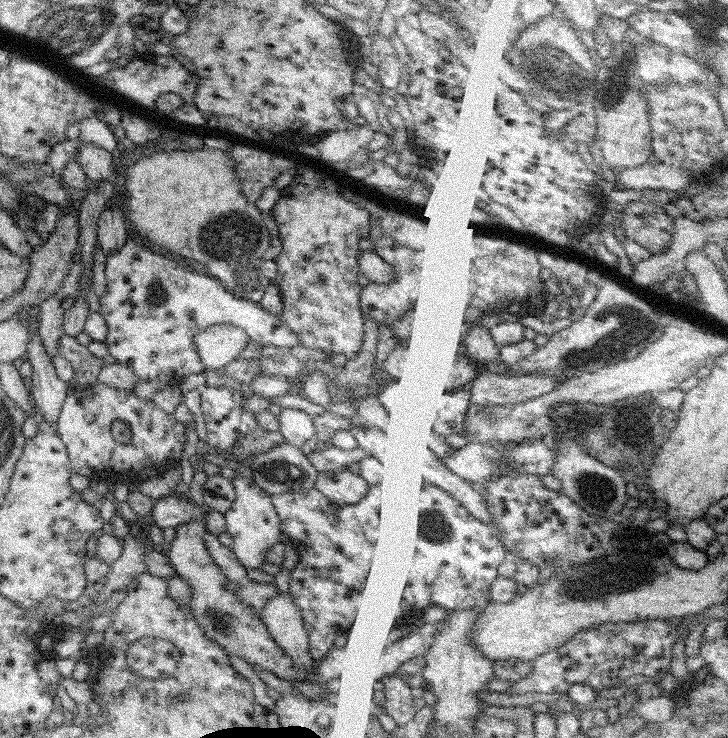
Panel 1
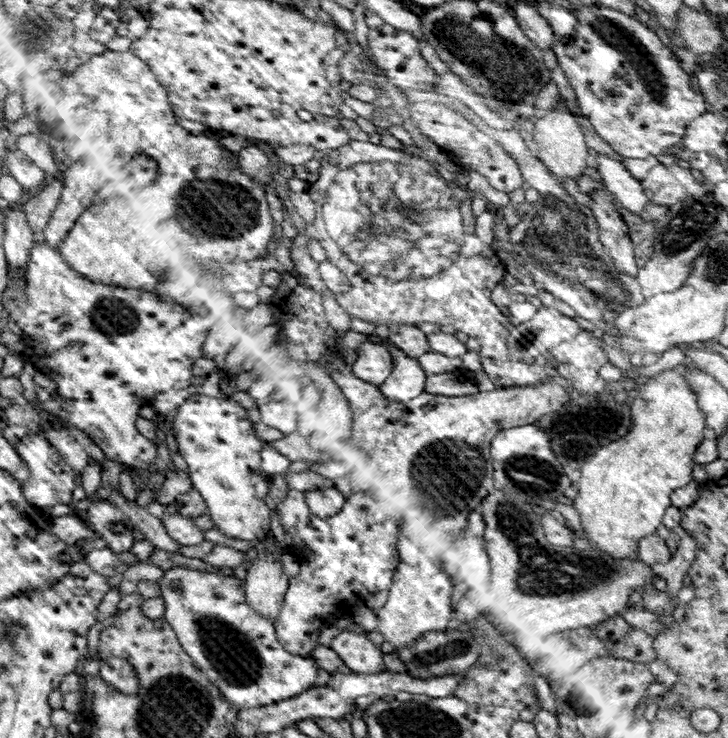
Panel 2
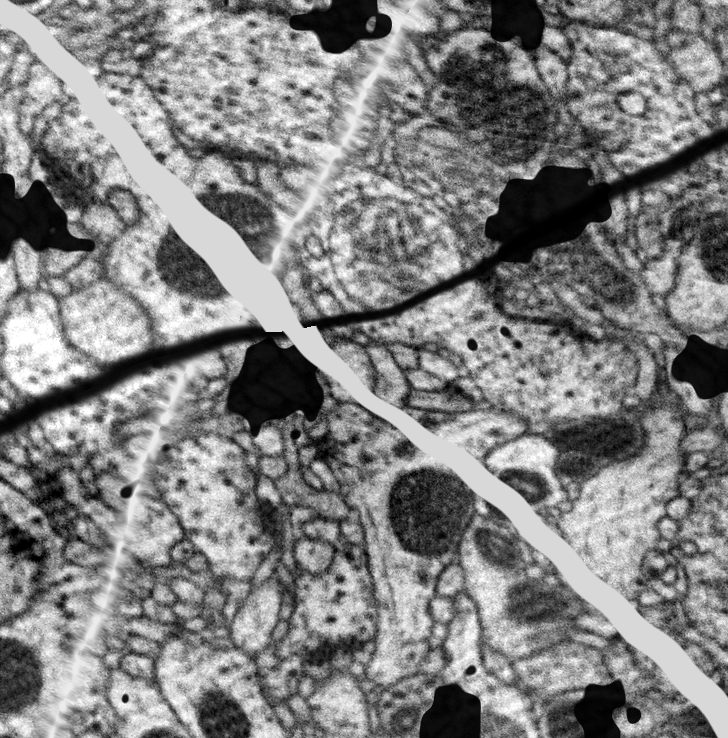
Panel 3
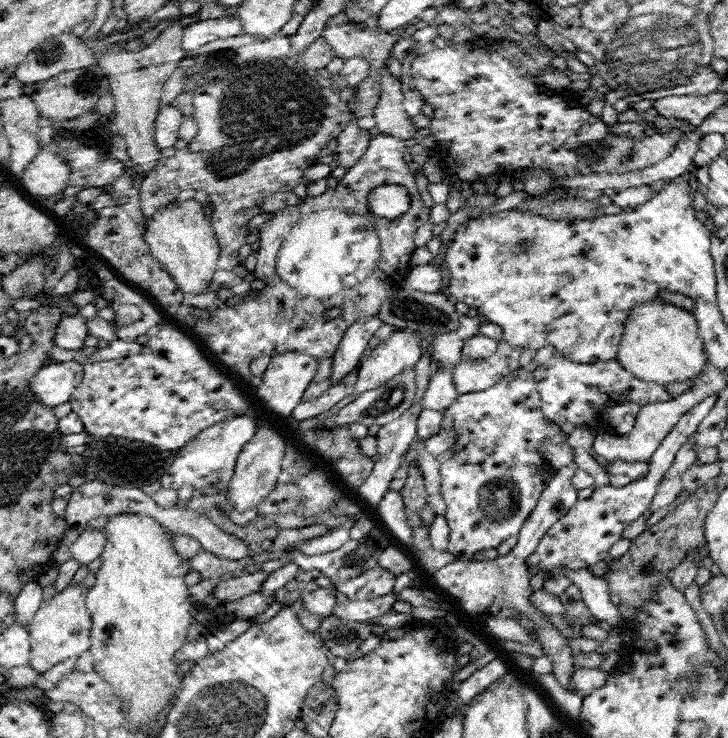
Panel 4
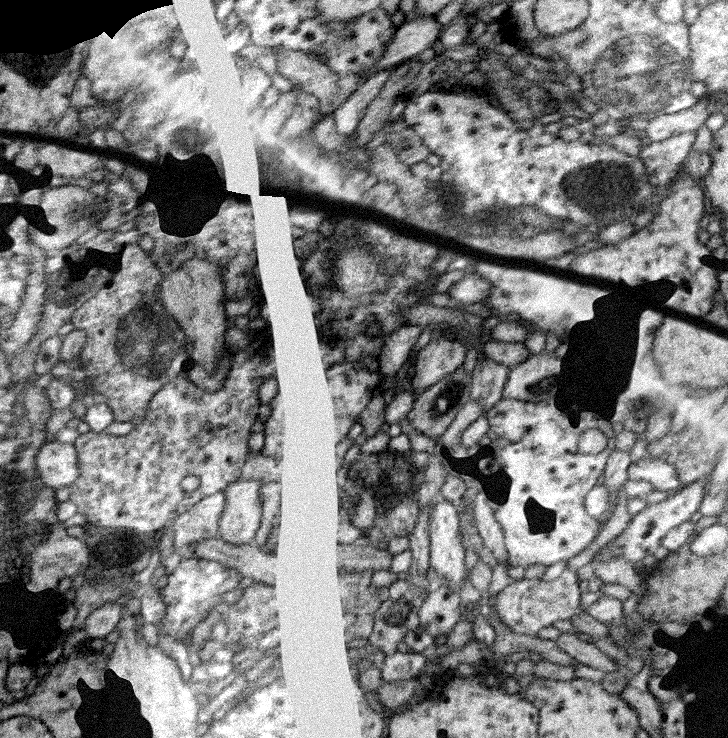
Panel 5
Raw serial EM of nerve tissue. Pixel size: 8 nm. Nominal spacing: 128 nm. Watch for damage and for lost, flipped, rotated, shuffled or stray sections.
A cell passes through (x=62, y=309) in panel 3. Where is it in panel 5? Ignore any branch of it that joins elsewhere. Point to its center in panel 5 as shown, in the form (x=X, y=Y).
(x=698, y=341)

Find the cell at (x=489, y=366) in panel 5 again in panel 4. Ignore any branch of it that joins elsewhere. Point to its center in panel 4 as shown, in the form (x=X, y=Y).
(x=440, y=393)

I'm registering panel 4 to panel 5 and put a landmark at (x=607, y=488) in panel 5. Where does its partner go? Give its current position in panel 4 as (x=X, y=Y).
(x=560, y=475)

